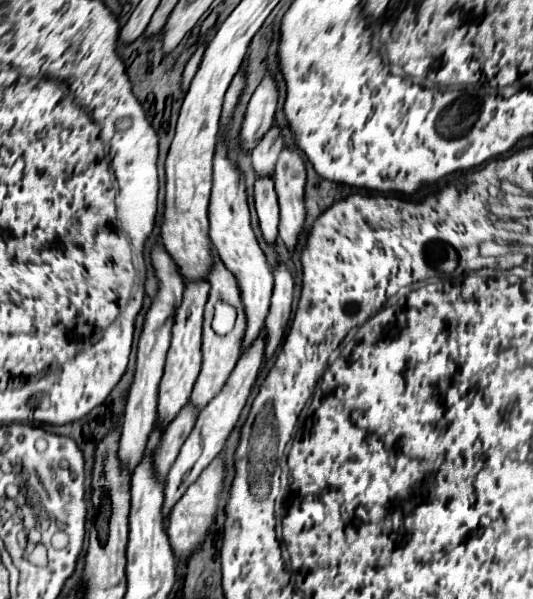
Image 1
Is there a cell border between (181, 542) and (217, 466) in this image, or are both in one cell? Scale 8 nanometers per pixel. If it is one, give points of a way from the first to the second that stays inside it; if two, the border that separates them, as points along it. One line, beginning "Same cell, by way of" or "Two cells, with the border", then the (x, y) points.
Same cell, by way of (200, 508)

